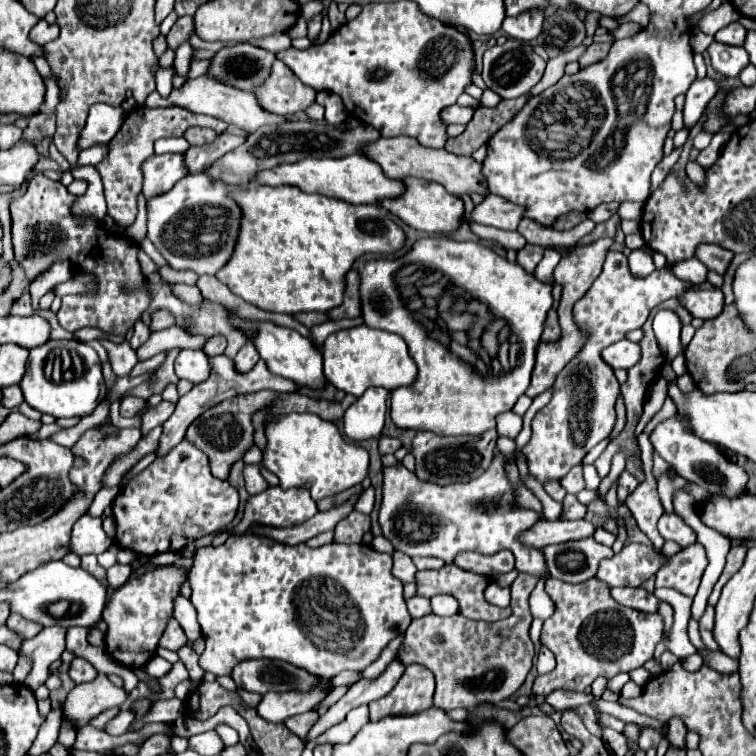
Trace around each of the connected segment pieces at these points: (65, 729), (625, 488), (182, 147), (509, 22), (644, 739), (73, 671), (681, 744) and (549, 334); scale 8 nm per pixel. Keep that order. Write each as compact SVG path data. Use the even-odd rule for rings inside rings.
M65 718L65 720L63 720L63 724L61 724L59 742L61 742L61 744L65 744L67 748L71 748L71 746L73 746L73 742L75 742L75 734L77 734L75 724L73 724L69 718Z
M621 472L619 478L617 478L617 496L621 502L625 502L625 498L637 488L637 480L629 474L629 472Z
M161 138L155 142L155 154L165 154L165 152L185 152L189 148L187 140L181 138Z
M525 12L523 16L509 16L503 22L507 36L523 42L531 42L539 36L543 26L543 12Z
M645 728L639 737L639 747L647 751L651 747L657 747L660 741L665 737L665 734L658 733L654 729Z
M73 658L71 666L69 666L69 676L75 684L83 684L83 682L91 682L97 674L95 674L95 668L87 660Z
M671 718L668 724L667 737L670 744L680 749L686 749L687 728L680 718Z
M551 308L549 314L547 314L547 320L545 320L545 326L543 326L543 340L551 342L551 340L557 340L557 338L559 338L559 322L557 322L555 308Z

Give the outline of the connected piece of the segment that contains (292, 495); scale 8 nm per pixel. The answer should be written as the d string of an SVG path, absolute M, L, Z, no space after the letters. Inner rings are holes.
M273 486L273 488L267 488L265 492L261 494L255 494L247 500L245 504L245 514L243 519L235 527L227 530L223 530L220 533L216 533L212 542L213 546L219 546L223 544L231 534L242 534L249 528L249 522L261 522L261 524L267 524L267 526L277 526L277 528L289 528L289 526L295 526L295 524L301 524L305 520L309 520L311 516L317 514L317 504L315 500L311 498L309 490L307 488L291 488L291 490L283 490L281 486Z

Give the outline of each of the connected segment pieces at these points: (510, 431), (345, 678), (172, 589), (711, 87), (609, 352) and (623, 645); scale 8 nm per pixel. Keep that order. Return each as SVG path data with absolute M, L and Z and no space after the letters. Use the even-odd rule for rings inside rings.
M511 410L497 416L497 432L499 432L499 436L505 436L505 438L515 440L517 434L521 432L521 426L523 426L521 416L517 416L517 414L511 412Z
M343 670L339 672L335 678L333 678L333 686L343 686L343 684L353 684L359 680L359 674L357 672L351 672L351 670Z
M177 568L149 570L139 578L129 580L115 590L109 606L103 610L103 620L109 624L105 634L105 646L111 658L129 668L143 666L157 648L163 624L171 618L171 600L179 594L179 586L187 580L187 572Z
M711 78L695 80L691 84L691 88L685 94L685 106L683 106L683 116L685 116L687 126L693 126L701 118L705 106L715 94L717 94L717 84Z
M619 340L603 350L603 360L615 370L617 368L629 370L639 362L639 358L641 358L641 346L631 340Z
M547 578L545 592L555 602L555 614L543 624L541 644L555 654L557 666L553 672L535 678L535 696L549 696L555 690L583 692L597 676L613 678L619 672L641 668L653 658L653 650L663 636L661 616L621 606L613 600L609 590L611 588L597 578L581 584Z

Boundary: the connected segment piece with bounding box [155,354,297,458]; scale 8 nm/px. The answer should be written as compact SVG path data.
M225 354L211 356L211 358L209 358L209 364L211 364L211 374L209 374L209 378L207 378L205 382L195 384L189 394L181 396L179 402L177 402L175 412L173 412L171 418L163 424L163 434L161 434L161 438L159 438L159 448L155 450L157 458L167 456L167 452L171 452L171 448L175 448L175 446L183 440L187 426L189 426L197 416L201 416L207 408L215 406L217 402L221 402L221 400L225 400L225 398L231 398L231 396L235 396L235 394L257 392L257 390L275 390L275 392L295 392L295 390L297 390L295 384L291 384L289 380L283 380L283 378L271 374L269 368L267 368L267 364L263 364L263 360L259 360L249 372L239 372L239 370L235 368L233 360L227 358Z

